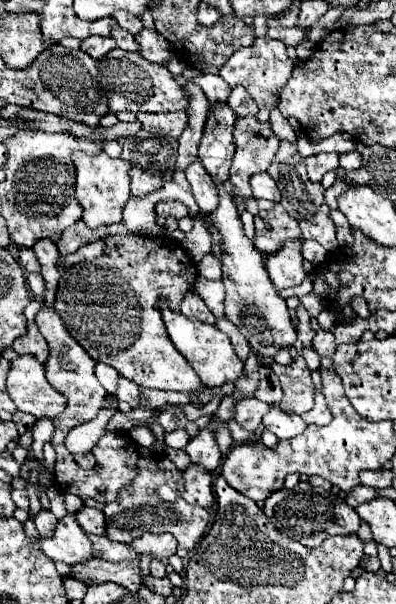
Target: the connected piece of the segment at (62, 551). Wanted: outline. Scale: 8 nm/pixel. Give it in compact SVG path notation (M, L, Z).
M69 513L63 519L59 519L55 535L43 539L41 549L49 559L63 561L69 565L87 563L93 557L91 541L87 539L85 531L77 525L75 513Z

